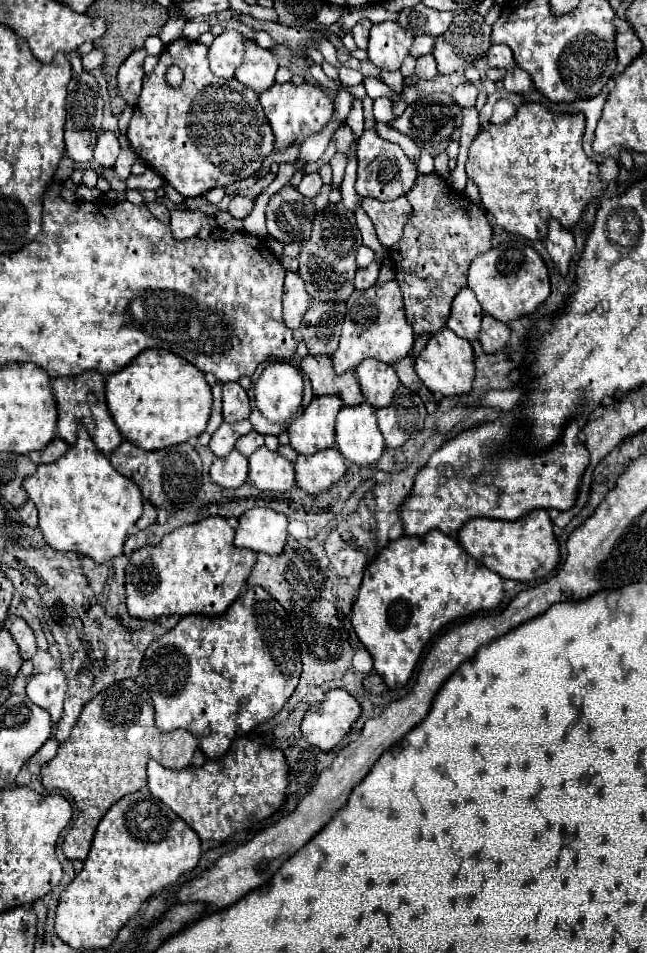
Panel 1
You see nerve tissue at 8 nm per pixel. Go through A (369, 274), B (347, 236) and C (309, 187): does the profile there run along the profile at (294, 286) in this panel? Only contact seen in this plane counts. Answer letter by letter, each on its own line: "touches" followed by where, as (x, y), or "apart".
A: apart
B: touches (304, 285)
C: apart

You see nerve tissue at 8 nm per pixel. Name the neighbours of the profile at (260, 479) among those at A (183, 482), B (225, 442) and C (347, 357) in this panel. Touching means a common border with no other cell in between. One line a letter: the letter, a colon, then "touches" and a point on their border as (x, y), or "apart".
A: apart
B: apart
C: apart

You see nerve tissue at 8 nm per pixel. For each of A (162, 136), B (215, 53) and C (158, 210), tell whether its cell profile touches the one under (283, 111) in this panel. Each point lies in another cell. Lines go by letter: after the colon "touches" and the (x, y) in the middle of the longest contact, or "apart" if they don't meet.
A: touches (268, 122)
B: apart
C: apart

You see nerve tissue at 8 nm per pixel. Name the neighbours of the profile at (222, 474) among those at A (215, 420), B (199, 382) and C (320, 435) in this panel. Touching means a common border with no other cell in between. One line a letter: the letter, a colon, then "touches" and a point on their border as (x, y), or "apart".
A: apart
B: apart
C: apart

